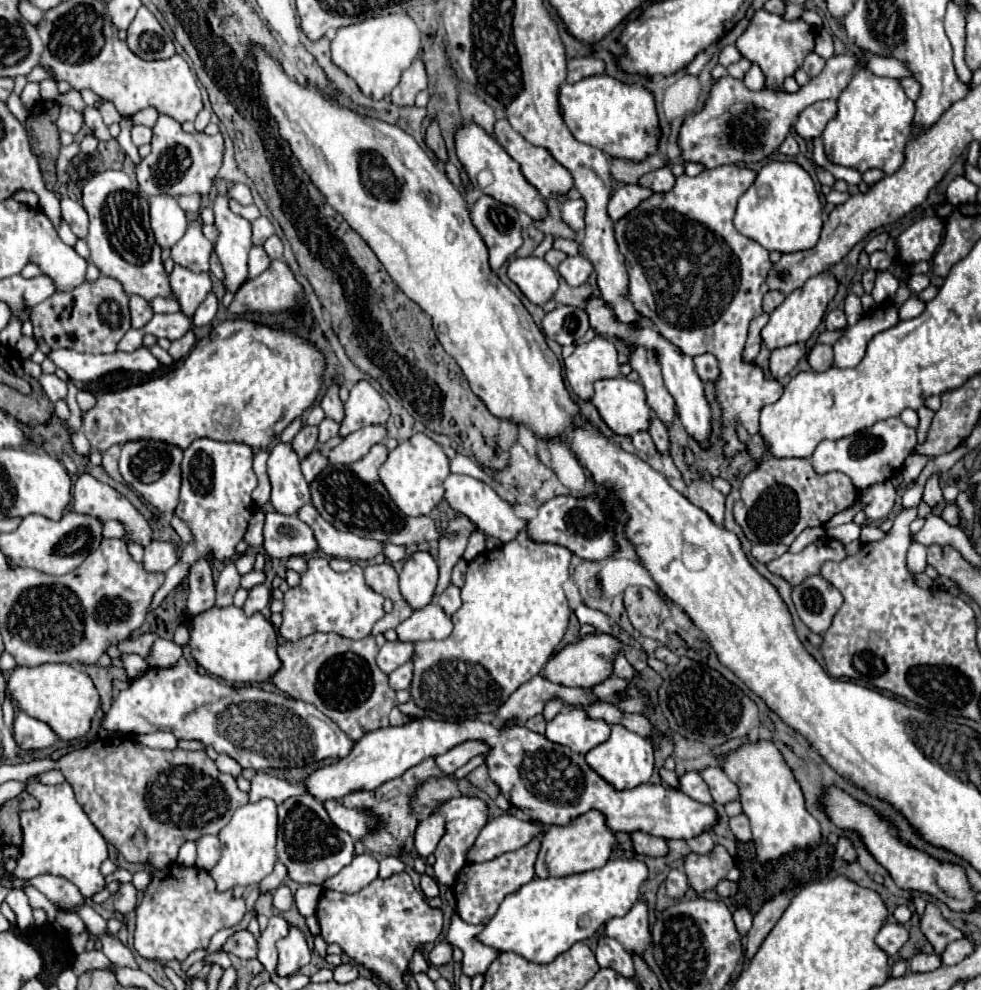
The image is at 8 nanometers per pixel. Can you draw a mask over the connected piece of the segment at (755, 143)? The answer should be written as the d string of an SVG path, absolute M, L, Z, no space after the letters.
M834 55L826 61L824 71L810 79L808 85L800 87L798 93L776 93L776 91L758 91L752 93L740 79L722 77L712 83L708 99L702 111L684 119L678 131L678 147L684 161L694 161L706 169L716 169L722 165L750 165L768 159L794 127L798 115L812 103L822 99L838 99L842 89L848 85L856 71L856 57L852 55Z

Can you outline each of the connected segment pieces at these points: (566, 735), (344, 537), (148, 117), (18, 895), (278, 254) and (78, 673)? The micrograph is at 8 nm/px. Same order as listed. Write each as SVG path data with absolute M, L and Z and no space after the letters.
M562 709L546 727L544 733L552 743L570 747L574 753L588 753L592 747L610 737L610 725L604 719L590 719L586 709Z
M306 503L300 507L298 517L308 523L314 533L318 533L318 549L324 551L326 555L332 557L342 557L342 559L374 559L378 553L382 553L382 543L372 541L372 539L362 539L354 533L342 533L334 529L330 523L318 515L318 509L312 503Z
M148 107L148 109L138 111L138 113L132 115L130 119L132 119L132 125L144 125L144 127L153 128L156 119L158 119L158 111L152 109L152 107Z
M10 889L8 897L6 897L6 903L16 913L16 925L18 925L20 931L26 931L26 929L30 929L34 925L32 907L30 907L30 901L28 901L28 897L26 897L24 891Z
M272 235L272 237L264 243L264 251L266 251L266 255L268 255L270 259L282 259L282 251L284 251L282 241L280 241L276 235Z
M40 665L40 667L16 667L8 679L8 691L12 701L34 719L48 723L60 739L74 739L86 735L92 717L98 709L100 695L90 675L82 667L74 665Z

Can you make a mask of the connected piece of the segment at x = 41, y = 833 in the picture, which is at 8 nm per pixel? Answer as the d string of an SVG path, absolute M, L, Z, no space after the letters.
M32 775L26 781L26 791L40 801L40 807L34 811L24 811L20 817L24 843L20 847L20 859L14 875L22 879L32 879L46 873L58 875L72 881L80 893L90 899L106 885L100 873L100 865L108 857L106 839L78 805L70 783L64 781L58 785L46 785L36 775Z

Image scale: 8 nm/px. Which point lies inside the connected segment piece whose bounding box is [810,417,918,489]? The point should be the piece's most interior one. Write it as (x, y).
(867, 457)

